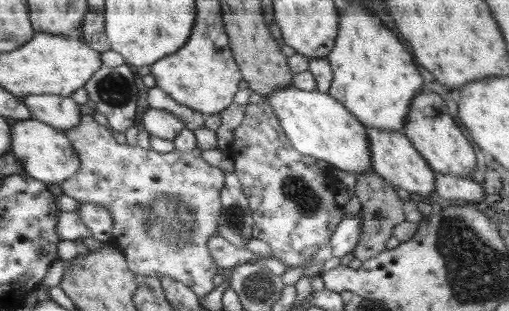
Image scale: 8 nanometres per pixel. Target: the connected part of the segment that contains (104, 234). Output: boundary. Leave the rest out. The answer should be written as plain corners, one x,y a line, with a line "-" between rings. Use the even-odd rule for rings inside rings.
80,203
79,207
77,215
88,229
90,236
99,242
109,243
113,230
112,213
104,207
92,203

